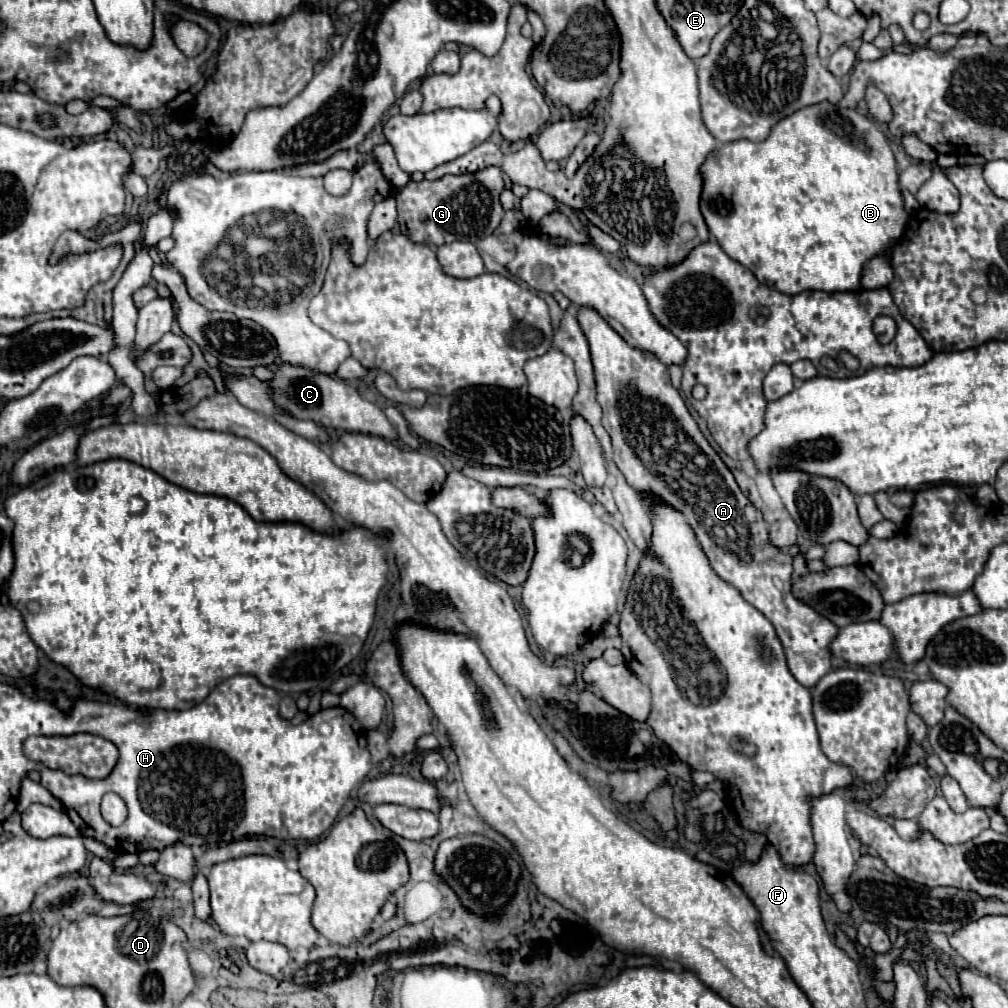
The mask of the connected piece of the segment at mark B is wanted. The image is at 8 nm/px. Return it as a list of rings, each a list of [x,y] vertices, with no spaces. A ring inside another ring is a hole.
[[[828,102],[806,106],[798,112],[794,112],[792,116],[786,116],[772,128],[772,134],[762,142],[736,140],[736,142],[728,142],[728,144],[720,146],[704,162],[702,174],[704,174],[704,190],[702,190],[700,208],[702,208],[702,214],[708,224],[710,234],[718,240],[718,244],[730,258],[744,264],[746,268],[754,266],[754,276],[762,284],[766,284],[778,292],[784,292],[784,294],[800,294],[806,290],[824,290],[824,292],[860,290],[864,264],[870,262],[872,258],[884,254],[886,250],[892,250],[896,246],[896,242],[902,238],[906,222],[908,222],[908,212],[904,210],[904,198],[902,198],[902,192],[898,186],[898,164],[896,164],[896,158],[888,146],[886,136],[878,130],[878,126],[868,116],[862,116],[858,110],[832,106],[832,112],[830,112]]]

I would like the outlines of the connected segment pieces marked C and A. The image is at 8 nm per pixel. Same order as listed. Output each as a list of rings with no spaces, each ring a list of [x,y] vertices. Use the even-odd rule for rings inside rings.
[[[282,364],[276,370],[276,378],[270,380],[270,384],[274,386],[272,396],[274,396],[276,404],[296,418],[314,420],[316,424],[322,424],[328,430],[340,428],[340,430],[348,430],[348,432],[364,432],[364,434],[380,436],[390,442],[398,440],[398,432],[390,424],[386,414],[376,404],[360,398],[356,388],[344,384],[344,380],[338,380],[328,374],[316,374],[314,370],[304,368],[304,366]]]
[[[582,308],[578,312],[578,322],[590,344],[590,354],[592,354],[596,384],[598,384],[598,402],[604,410],[602,424],[612,438],[614,462],[620,468],[620,472],[626,476],[626,482],[638,494],[650,492],[662,498],[664,502],[672,504],[686,516],[686,520],[694,528],[698,542],[702,550],[706,552],[716,574],[722,580],[736,586],[740,594],[744,596],[744,600],[748,600],[754,608],[758,608],[772,622],[784,646],[790,672],[802,686],[814,688],[814,684],[818,684],[818,680],[832,668],[830,644],[834,636],[838,636],[840,628],[834,622],[826,620],[822,614],[814,612],[814,608],[810,608],[804,600],[798,600],[792,594],[792,584],[794,584],[794,576],[792,576],[794,568],[790,566],[794,562],[792,556],[786,550],[774,548],[774,544],[770,544],[768,524],[764,522],[762,512],[742,494],[728,466],[722,462],[722,458],[716,454],[716,450],[708,444],[708,440],[700,432],[680,392],[670,384],[668,366],[656,360],[654,354],[628,346],[600,318],[600,314],[590,308]]]

